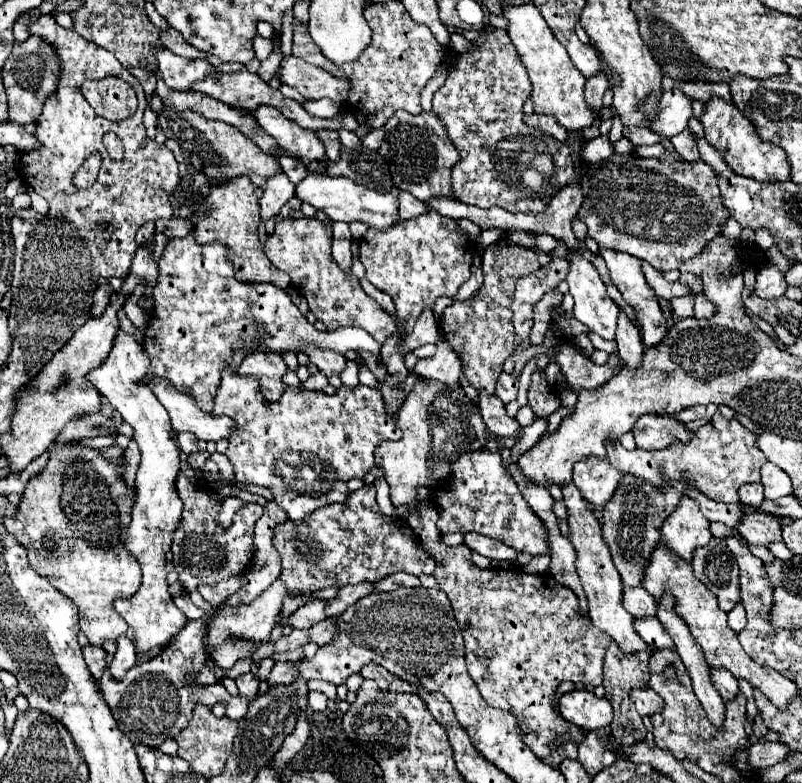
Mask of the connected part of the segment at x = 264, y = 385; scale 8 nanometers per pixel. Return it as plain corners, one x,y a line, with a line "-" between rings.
253,351
253,355
247,355
237,369
239,375
253,375
259,379
259,391
269,403
277,401
277,395
287,389
287,385
283,383
283,375
287,371
289,367
285,365
283,357
269,351

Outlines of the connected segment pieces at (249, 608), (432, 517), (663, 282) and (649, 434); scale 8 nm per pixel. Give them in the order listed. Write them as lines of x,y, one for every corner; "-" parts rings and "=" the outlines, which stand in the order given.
277,579
275,583
269,585
269,589
265,589
259,597
255,597
249,605
241,605
241,607
229,607
225,611
219,611
217,613
217,619
213,621
213,627
209,627
209,639
205,641
205,647
207,647
207,653
209,653
209,647
213,647
213,643
217,643
217,639
225,639
225,635
229,635
229,631
233,631
233,635
241,635
245,639
261,639
261,641
269,641
271,639
271,631
273,627
277,625
277,617
281,613
281,607
283,607
283,599
287,597
293,597
293,599
299,599
299,597
311,597
315,595
315,591
289,591
287,585
=
423,501
417,509
423,519
423,531
419,535
423,549
431,553
431,557
437,561
437,567
431,575
419,575
419,581
423,587
435,587
447,593
451,599
455,619
461,627
463,639
465,639
465,661
467,671
475,685
481,691
481,697
495,709
509,711
517,717
517,723
521,725
521,733
525,735
525,743
537,751
539,757
549,757
555,753
563,743
555,743
559,737
565,737
567,741
581,743
585,739
585,733
565,721
555,709
553,699
555,691
563,681
581,681
585,685
599,687
603,681
601,667
603,667
603,655
607,651
607,645
611,639
593,627
589,617
581,619
577,615
577,597
569,587
557,583
553,575
529,575
519,567
513,569
479,569
471,561
471,551
465,545
459,547
447,547
439,539
439,531
435,527
437,523
437,509
431,501
=
641,265
641,269
643,269
643,275
645,275
649,287
651,287
659,297
663,297
663,299
669,301
669,299
673,299
673,297
681,297
681,295
689,293
689,287
687,287
687,285
681,285
679,281
675,281
675,283
667,281
667,279
663,277
663,273
657,271
655,267
=
641,415
633,427
633,437
637,447
641,449
661,449
661,447
667,447
673,439
689,441
691,431
687,431
673,417

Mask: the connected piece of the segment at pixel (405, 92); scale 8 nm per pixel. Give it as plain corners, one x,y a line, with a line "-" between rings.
401,1
369,5
365,9
365,19
373,29
373,35
371,43
365,47
359,59
343,63
341,67
333,67
333,63
329,63
329,59
325,59
321,51
317,51
317,45
313,45
313,39
303,25
293,25
293,55
313,65
319,65
331,75
347,77
353,83
347,111
353,113
361,125
371,125
373,129
379,129
397,109
403,109
411,115
421,113
419,93
425,83
435,75
437,67
443,63
445,51
437,43
437,39
433,39
427,27
421,27
419,23
413,23
413,19
409,19
409,13
405,11
405,5

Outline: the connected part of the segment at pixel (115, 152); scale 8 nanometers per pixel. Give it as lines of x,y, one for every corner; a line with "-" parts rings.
107,133
103,137
103,145
105,145
105,149
107,149
107,153
109,153
109,157
113,161
121,161
121,157
123,157
123,143
121,143
121,139
115,133

